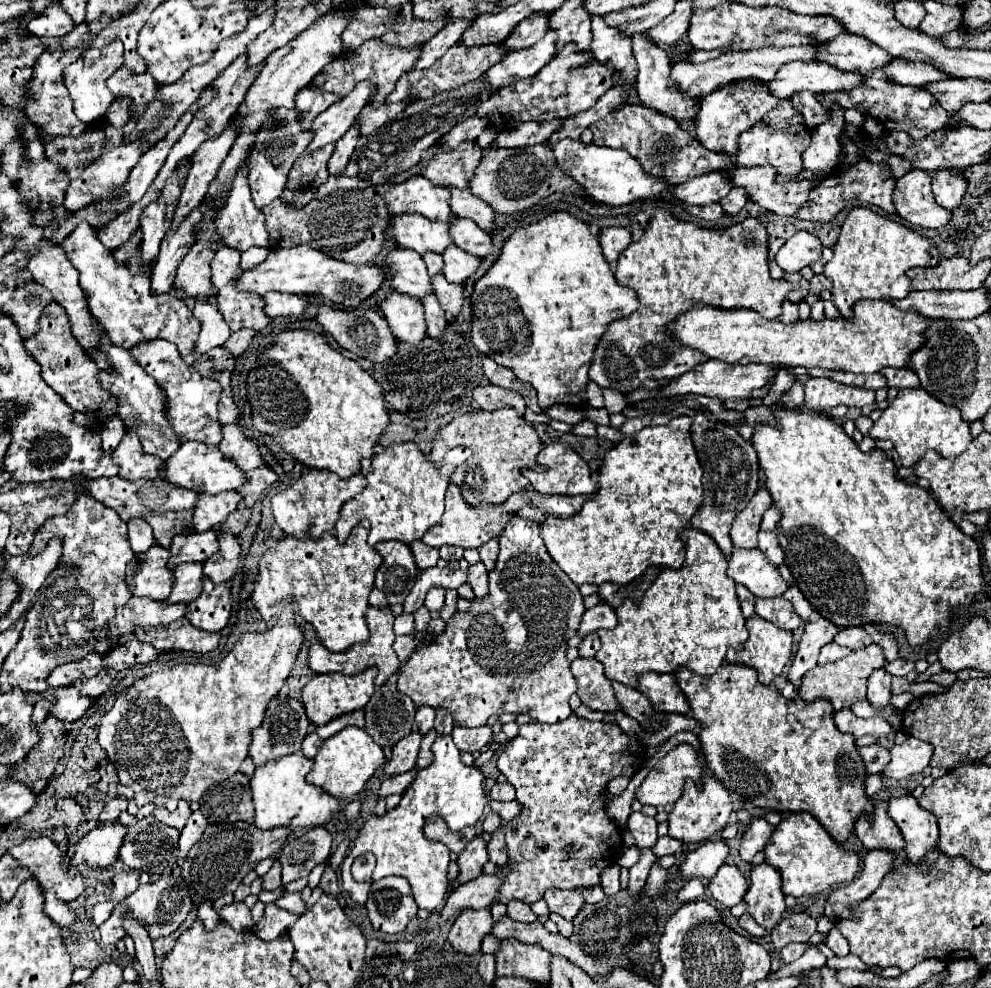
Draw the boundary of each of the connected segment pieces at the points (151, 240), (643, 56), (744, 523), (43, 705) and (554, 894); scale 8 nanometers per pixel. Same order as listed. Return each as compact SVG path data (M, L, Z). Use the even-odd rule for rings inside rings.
M183 161L179 169L173 169L169 183L163 187L163 193L157 199L157 205L149 205L141 215L141 231L143 231L143 243L141 243L141 259L145 265L155 261L159 253L161 239L165 231L171 227L171 219L175 213L175 205L179 199L179 193L183 189L183 183L187 179L191 161Z
M637 33L631 37L633 41L633 53L637 59L637 93L641 103L645 103L647 107L673 117L673 119L693 119L697 109L699 109L699 99L687 99L681 93L677 93L677 83L671 81L669 71L671 71L671 59L667 57L667 51L663 51L661 47L657 47L647 33Z
M759 487L755 497L747 503L747 507L735 517L731 527L731 541L735 547L757 547L757 531L763 513L773 505L771 495L765 487Z
M47 697L47 699L43 699L43 701L37 701L35 711L33 711L33 723L35 723L35 725L39 725L41 721L45 721L47 711L49 711L49 707L51 707L51 703L53 703L53 701L49 701L49 697Z
M547 889L543 899L549 905L551 913L557 913L569 921L573 921L573 917L579 913L581 905L585 903L579 893L569 889Z

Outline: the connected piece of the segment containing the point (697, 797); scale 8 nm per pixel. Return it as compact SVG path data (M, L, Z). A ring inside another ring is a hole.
M709 771L703 775L703 787L697 789L693 781L685 783L685 791L675 803L673 811L669 813L669 835L683 841L683 843L701 843L711 839L717 831L721 831L731 815L731 799L729 791L723 787L723 783L711 775Z

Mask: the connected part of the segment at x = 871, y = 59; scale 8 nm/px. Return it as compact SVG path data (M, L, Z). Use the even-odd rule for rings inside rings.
M841 33L839 37L819 45L819 61L835 65L845 71L859 71L869 75L875 69L883 69L893 57L879 45L871 45L865 37L855 37L853 33Z

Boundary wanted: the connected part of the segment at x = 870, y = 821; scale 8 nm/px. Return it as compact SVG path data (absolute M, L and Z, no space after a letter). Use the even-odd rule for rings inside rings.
M873 799L873 813L863 813L855 821L855 833L865 845L865 849L889 849L897 853L895 867L907 863L905 849L903 849L903 835L899 833L899 827L891 821L887 815L887 801L885 799Z

